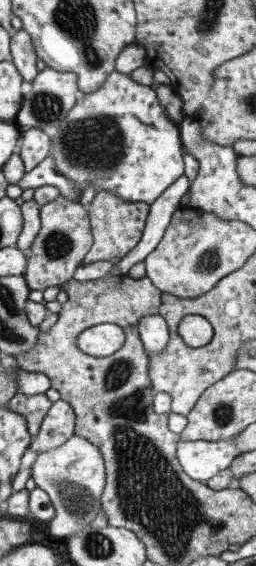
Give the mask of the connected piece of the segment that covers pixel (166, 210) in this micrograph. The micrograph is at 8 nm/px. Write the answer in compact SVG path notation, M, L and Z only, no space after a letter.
M183 174L177 180L174 180L161 194L154 200L153 203L149 205L148 215L146 221L144 222L144 227L139 239L139 242L129 252L122 256L121 259L115 261L115 265L108 274L103 276L103 278L107 278L108 276L119 276L126 275L128 272L128 268L135 264L136 262L142 261L156 246L157 243L161 240L167 225L169 224L171 215L174 210L177 210L181 207L180 200L182 196L187 192L189 186L189 182L187 177Z

